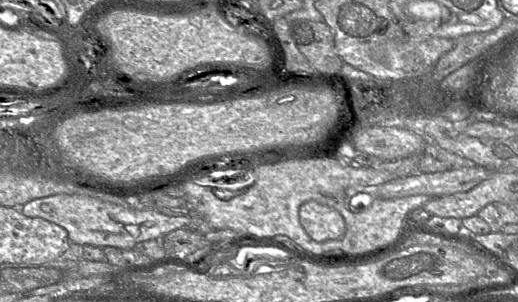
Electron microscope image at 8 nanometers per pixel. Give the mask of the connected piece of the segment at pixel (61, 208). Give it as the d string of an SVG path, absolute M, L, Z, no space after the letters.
M57 194L27 202L22 213L31 218L42 218L64 228L70 242L78 245L107 246L133 249L142 241L162 239L167 233L188 227L189 215L167 216L154 209L122 207L98 198L83 195Z

